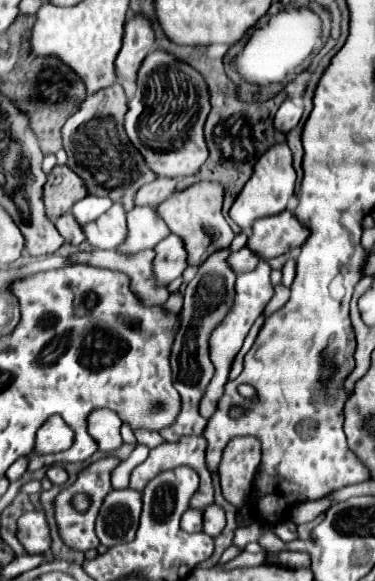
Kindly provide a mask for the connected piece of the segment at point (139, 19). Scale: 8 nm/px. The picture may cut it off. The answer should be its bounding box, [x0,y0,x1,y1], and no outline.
[115,16,155,80]

